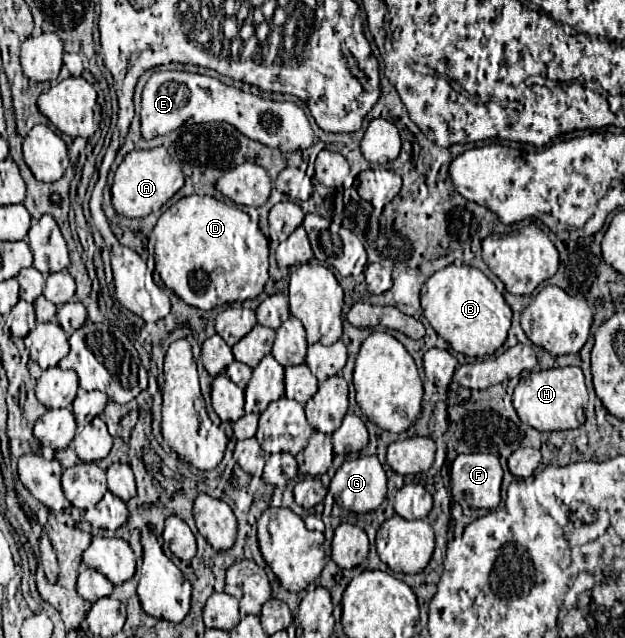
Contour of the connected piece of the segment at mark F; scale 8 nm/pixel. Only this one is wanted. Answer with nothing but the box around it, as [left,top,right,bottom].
[450,455,503,509]

